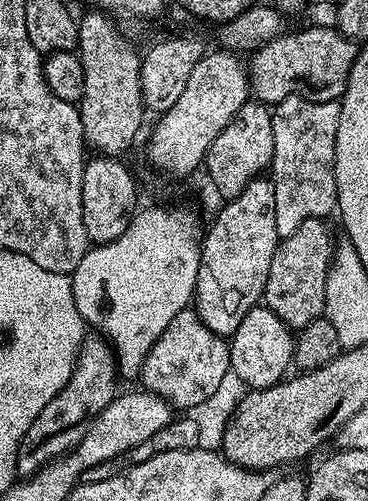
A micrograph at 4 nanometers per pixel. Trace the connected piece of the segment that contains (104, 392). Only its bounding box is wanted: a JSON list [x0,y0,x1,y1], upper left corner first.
[18,336,120,478]

